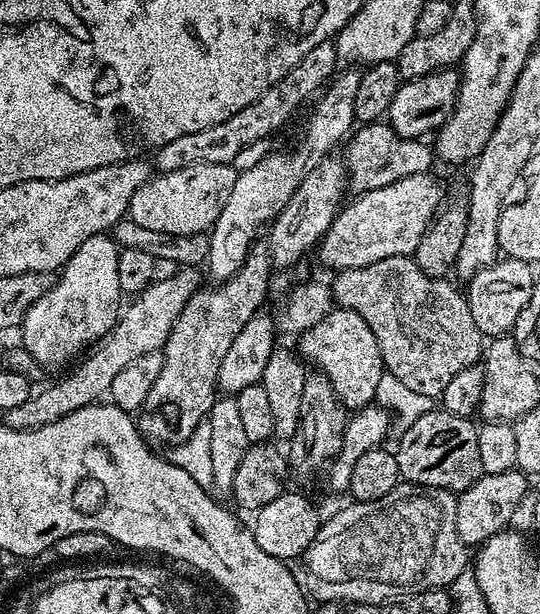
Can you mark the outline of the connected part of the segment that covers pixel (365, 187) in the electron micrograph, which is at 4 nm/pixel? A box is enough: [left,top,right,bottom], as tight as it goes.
[342,120,434,195]

